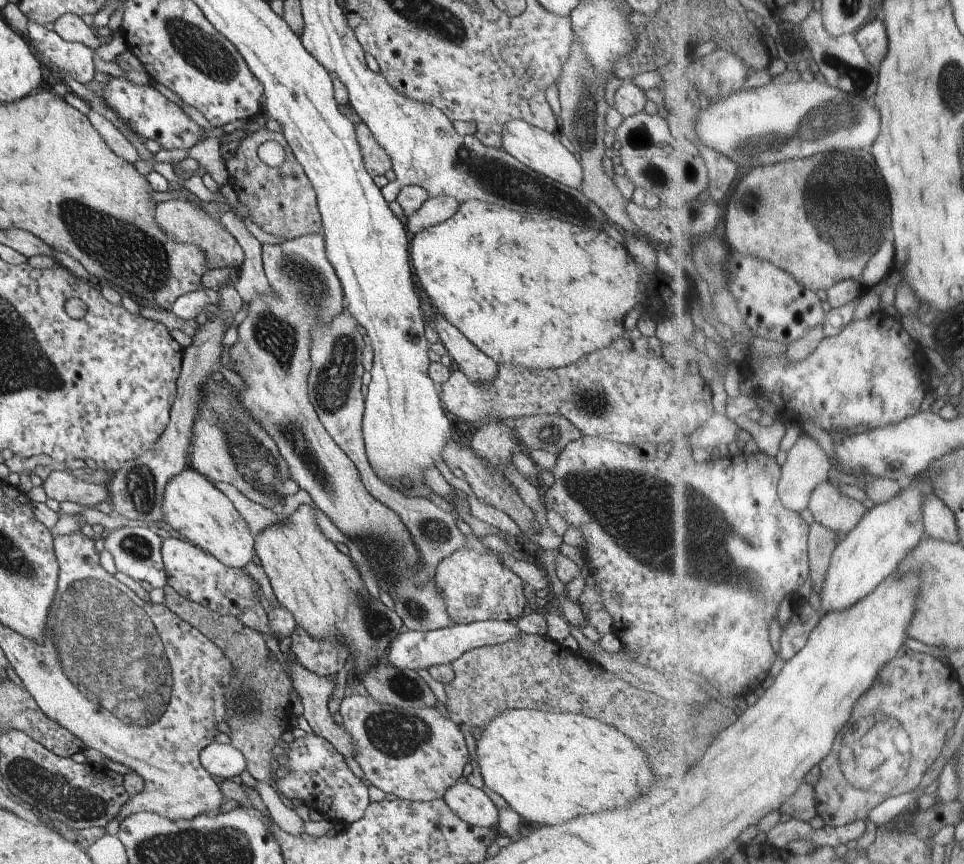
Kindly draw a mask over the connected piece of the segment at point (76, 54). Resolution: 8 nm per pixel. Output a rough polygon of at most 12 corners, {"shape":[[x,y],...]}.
{"shape":[[28,20],[36,58],[82,85],[94,79],[94,50]]}

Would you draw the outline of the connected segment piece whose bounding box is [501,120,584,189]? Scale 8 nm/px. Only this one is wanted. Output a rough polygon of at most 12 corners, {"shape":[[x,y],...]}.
{"shape":[[504,124],[501,146],[554,182],[582,186],[584,170],[557,135]]}

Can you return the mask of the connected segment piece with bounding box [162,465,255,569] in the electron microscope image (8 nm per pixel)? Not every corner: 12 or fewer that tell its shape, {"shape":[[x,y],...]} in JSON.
{"shape":[[188,465],[164,488],[164,521],[226,567],[255,536],[212,481]]}

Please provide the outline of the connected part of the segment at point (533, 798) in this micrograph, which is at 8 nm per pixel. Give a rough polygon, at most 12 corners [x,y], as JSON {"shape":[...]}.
{"shape":[[512,708],[476,744],[532,826],[630,804],[654,774],[620,730]]}

